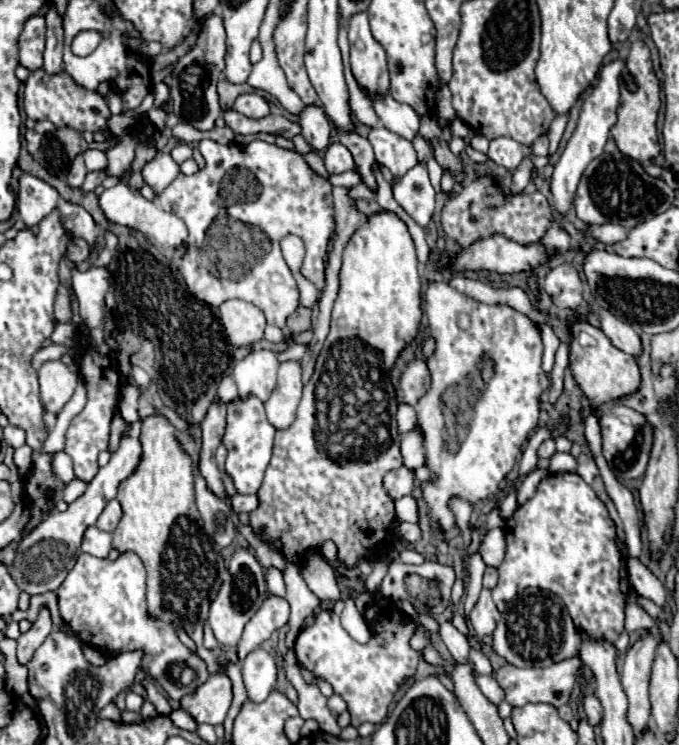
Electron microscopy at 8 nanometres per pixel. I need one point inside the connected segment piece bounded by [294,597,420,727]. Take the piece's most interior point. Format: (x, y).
(366, 675)

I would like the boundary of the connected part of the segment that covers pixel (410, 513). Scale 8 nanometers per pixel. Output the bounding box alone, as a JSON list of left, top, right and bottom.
[394,497,418,523]

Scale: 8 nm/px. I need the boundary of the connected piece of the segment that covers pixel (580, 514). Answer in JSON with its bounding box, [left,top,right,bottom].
[492,473,630,643]

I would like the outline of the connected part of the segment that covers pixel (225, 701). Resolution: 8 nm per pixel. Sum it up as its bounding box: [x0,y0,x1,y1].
[180,673,232,725]

